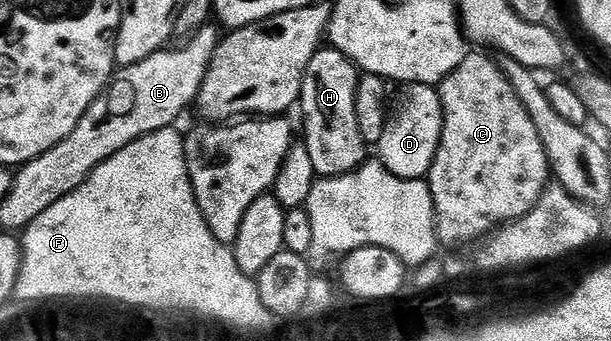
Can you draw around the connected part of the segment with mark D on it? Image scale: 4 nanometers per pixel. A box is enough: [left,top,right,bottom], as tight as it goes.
[376,84,444,181]

